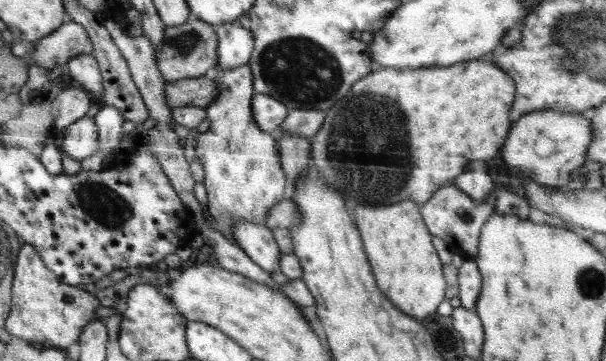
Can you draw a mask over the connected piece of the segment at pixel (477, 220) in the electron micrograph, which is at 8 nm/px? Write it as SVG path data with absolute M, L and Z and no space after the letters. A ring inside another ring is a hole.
M455 184L440 187L428 202L420 206L424 224L432 237L436 236L446 242L448 250L454 255L474 260L478 253L478 238L484 223L494 214L494 206L480 204Z

